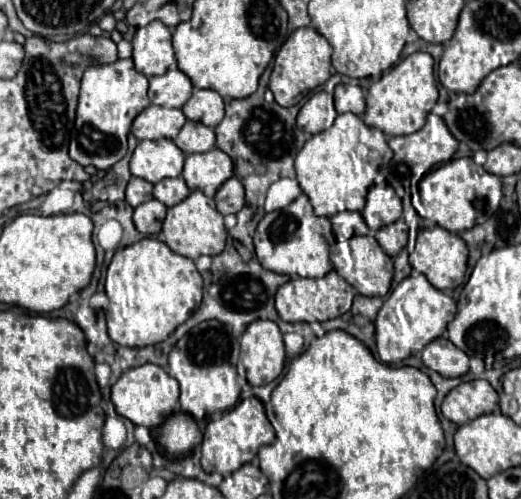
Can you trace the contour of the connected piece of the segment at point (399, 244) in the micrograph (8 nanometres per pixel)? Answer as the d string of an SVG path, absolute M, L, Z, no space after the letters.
M403 220L387 224L375 232L375 238L389 256L397 256L407 246L407 224Z

